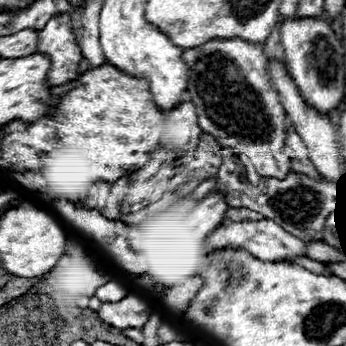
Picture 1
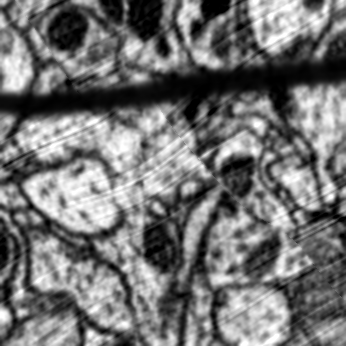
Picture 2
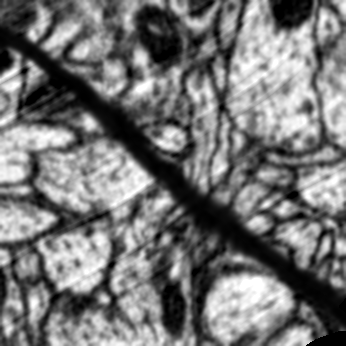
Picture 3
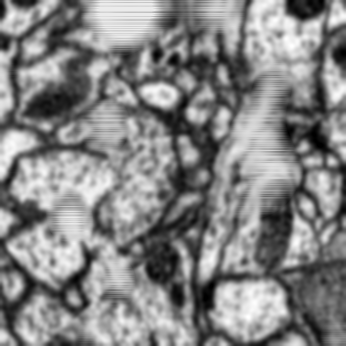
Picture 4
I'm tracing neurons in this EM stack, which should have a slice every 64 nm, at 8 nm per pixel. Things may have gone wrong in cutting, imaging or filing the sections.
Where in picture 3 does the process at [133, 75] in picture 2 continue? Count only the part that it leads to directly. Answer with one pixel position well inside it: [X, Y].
[168, 136]

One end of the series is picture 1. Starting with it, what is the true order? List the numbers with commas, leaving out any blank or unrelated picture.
1, 3, 4, 2

